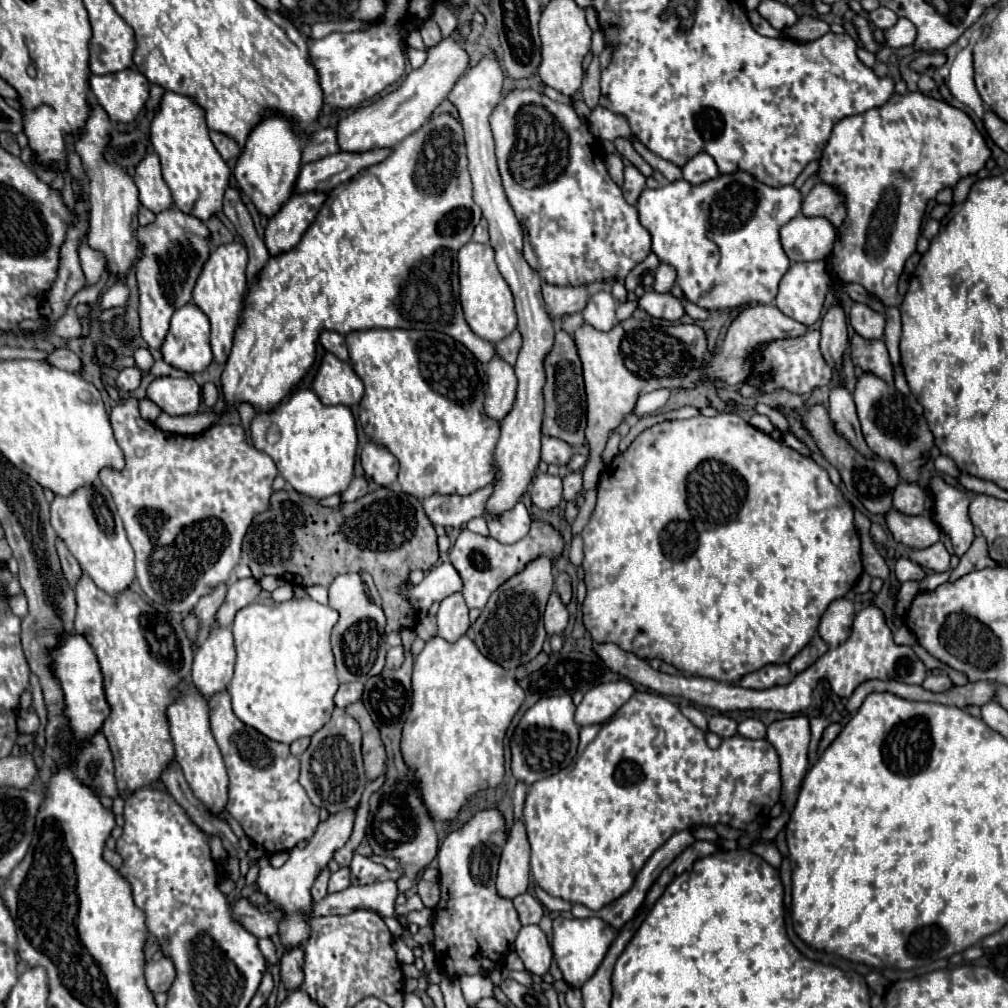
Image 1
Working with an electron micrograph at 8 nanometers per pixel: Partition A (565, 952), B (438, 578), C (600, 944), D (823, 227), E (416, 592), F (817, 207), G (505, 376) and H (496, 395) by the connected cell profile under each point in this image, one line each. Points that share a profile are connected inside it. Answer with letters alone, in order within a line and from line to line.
A C
B E
D
F
G H

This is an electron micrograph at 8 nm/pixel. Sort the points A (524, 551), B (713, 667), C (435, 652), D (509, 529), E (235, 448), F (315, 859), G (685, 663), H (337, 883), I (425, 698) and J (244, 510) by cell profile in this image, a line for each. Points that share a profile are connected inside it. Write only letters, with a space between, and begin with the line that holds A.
A
B G
C I
D
E J
F
H

